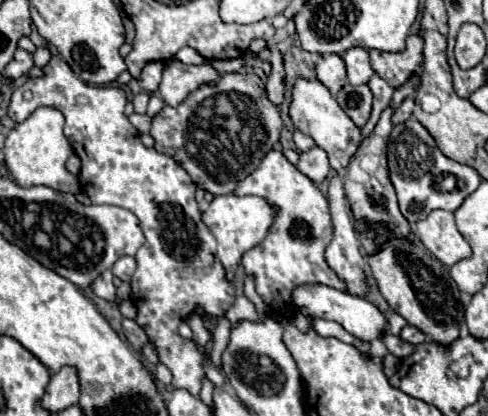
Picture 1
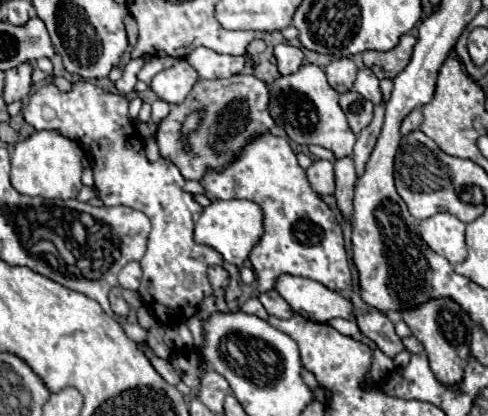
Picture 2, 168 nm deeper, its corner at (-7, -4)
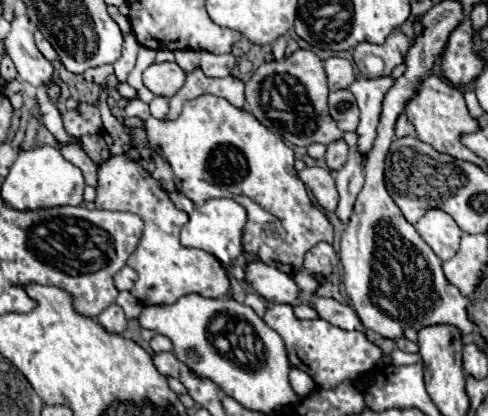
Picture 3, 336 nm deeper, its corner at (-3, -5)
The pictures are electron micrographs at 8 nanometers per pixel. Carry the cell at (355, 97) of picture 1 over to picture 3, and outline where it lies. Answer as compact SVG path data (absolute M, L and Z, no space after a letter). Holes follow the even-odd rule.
M348 89L330 93L328 105L332 119L342 131L356 131L356 125L360 123L360 111L356 109L356 99Z

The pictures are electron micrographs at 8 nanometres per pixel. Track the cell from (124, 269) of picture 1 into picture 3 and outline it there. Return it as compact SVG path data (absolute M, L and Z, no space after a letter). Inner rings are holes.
M122 267L116 275L114 275L114 285L118 291L130 291L132 285L136 281L136 271L132 267Z

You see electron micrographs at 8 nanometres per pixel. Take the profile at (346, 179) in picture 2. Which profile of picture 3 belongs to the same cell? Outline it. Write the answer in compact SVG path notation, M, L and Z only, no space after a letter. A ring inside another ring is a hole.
M342 139L328 145L326 163L330 171L340 171L346 165L346 159L348 159L348 145Z

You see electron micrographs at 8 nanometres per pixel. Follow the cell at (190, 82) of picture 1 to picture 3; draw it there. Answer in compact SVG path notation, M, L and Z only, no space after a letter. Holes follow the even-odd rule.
M176 63L150 65L144 71L144 85L160 97L172 97L184 85L186 73Z

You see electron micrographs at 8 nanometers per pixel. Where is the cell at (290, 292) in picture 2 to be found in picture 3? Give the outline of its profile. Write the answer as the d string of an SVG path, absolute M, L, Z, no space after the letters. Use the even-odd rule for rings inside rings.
M260 261L248 263L246 265L246 281L268 303L286 303L292 307L302 305L300 287L296 285L296 281L290 275L278 271L276 267L264 265Z

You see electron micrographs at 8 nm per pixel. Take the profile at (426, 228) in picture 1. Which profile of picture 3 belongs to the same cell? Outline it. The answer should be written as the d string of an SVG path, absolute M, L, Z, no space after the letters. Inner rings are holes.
M430 209L416 223L416 231L442 261L448 261L456 255L462 231L456 221L442 209Z

